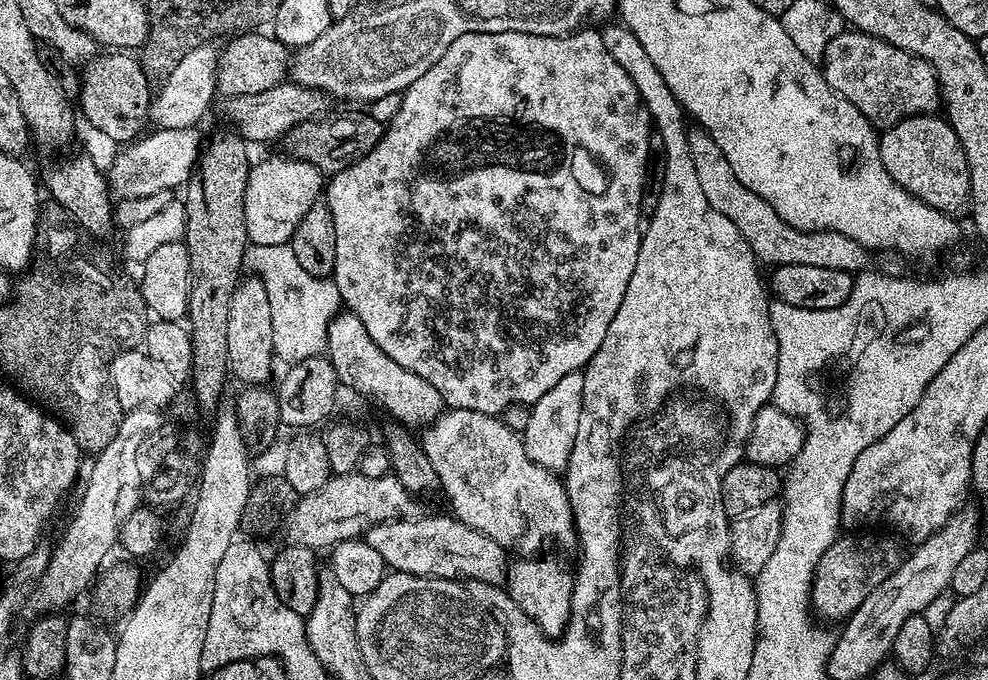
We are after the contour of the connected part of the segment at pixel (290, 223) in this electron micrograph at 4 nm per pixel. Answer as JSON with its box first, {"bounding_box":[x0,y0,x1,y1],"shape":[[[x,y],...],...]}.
{"bounding_box":[243,157,326,246],"shape":[[[293,157],[270,158],[249,169],[243,194],[243,218],[251,245],[274,246],[289,243],[302,218],[321,199],[326,180],[321,169]]]}

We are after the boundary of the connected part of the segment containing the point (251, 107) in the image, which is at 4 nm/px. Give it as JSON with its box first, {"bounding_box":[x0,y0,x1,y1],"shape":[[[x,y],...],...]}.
{"bounding_box":[220,80,325,142],"shape":[[[284,80],[263,92],[225,97],[220,108],[228,119],[240,124],[238,132],[245,141],[268,142],[281,139],[298,122],[323,113],[324,100],[325,93],[317,92],[314,88],[303,88],[292,80]]]}

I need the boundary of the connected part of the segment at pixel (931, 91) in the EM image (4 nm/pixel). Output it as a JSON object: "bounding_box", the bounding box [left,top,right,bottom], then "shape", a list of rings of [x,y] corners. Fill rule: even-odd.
{"bounding_box":[824,30,941,125],"shape":[[[843,30],[824,52],[824,83],[848,102],[873,125],[897,124],[906,116],[923,116],[941,107],[940,78],[930,62],[912,56],[906,50],[887,44],[869,32]]]}

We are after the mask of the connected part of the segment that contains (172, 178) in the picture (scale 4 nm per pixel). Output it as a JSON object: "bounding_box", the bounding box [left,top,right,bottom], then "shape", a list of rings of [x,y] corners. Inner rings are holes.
{"bounding_box":[106,127,202,199],"shape":[[[197,127],[159,128],[121,147],[124,149],[117,154],[106,174],[109,189],[119,199],[130,199],[187,185],[199,163],[202,143],[198,131]]]}

